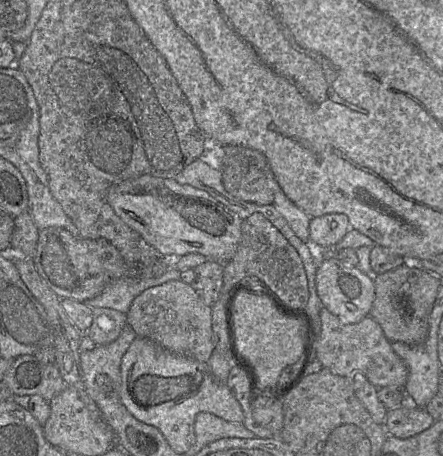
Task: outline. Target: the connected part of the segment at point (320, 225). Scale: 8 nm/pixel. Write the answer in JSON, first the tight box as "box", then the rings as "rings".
{"box":[309,213,350,249],"rings":[[[329,213],[311,218],[309,238],[312,242],[327,249],[339,242],[350,228],[344,213]]]}

